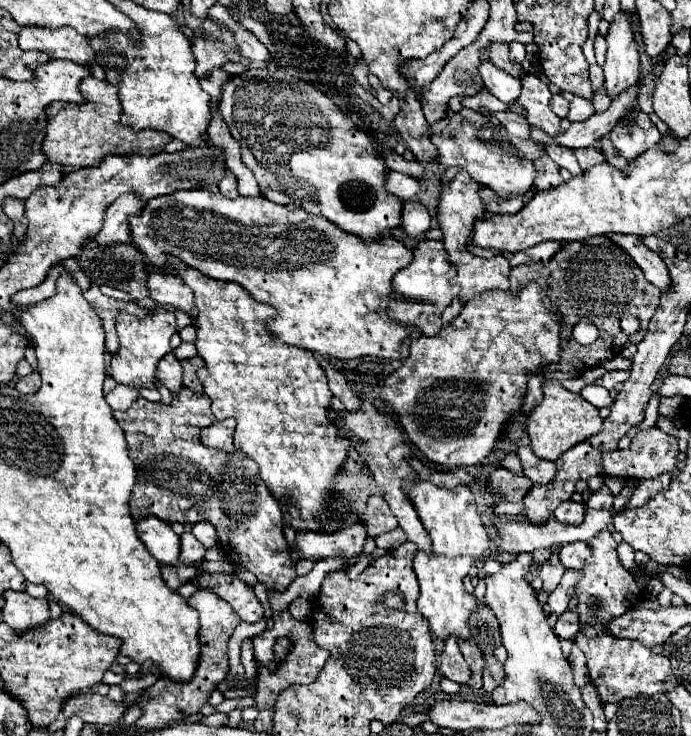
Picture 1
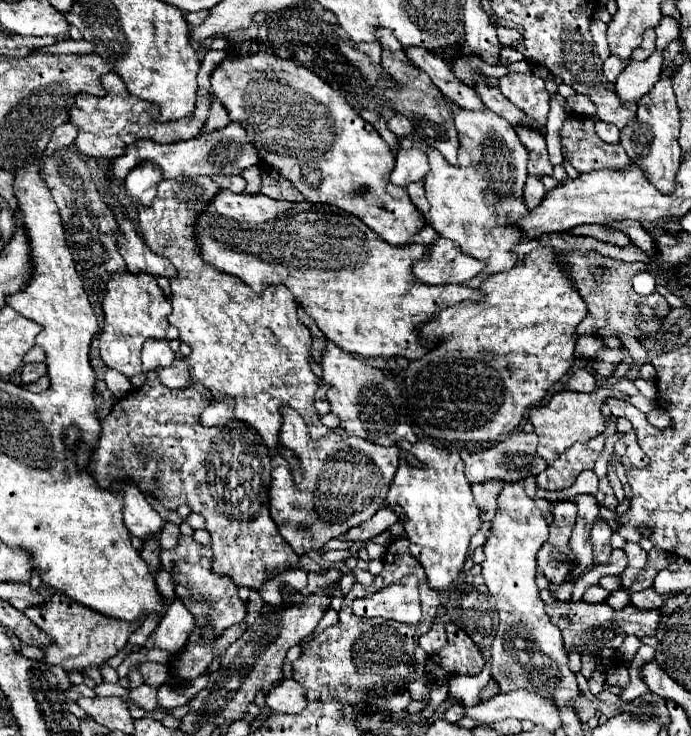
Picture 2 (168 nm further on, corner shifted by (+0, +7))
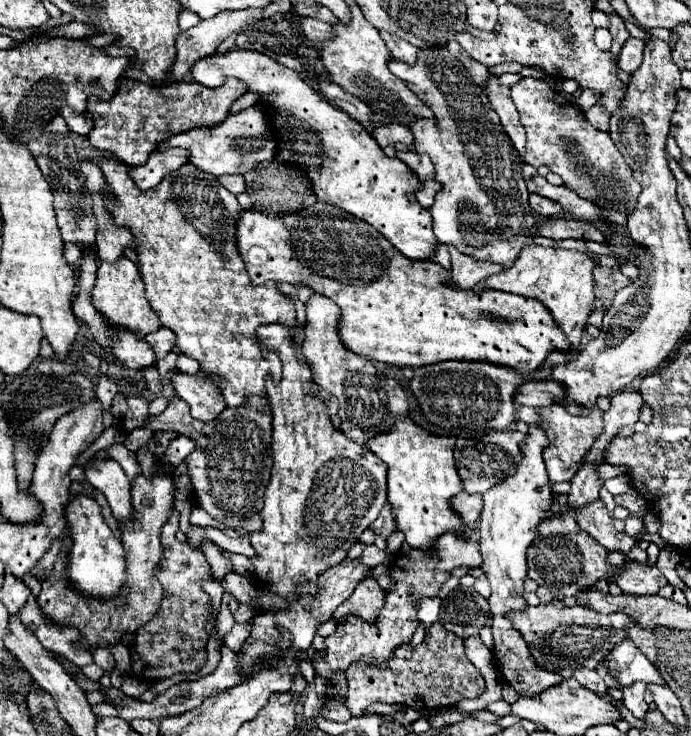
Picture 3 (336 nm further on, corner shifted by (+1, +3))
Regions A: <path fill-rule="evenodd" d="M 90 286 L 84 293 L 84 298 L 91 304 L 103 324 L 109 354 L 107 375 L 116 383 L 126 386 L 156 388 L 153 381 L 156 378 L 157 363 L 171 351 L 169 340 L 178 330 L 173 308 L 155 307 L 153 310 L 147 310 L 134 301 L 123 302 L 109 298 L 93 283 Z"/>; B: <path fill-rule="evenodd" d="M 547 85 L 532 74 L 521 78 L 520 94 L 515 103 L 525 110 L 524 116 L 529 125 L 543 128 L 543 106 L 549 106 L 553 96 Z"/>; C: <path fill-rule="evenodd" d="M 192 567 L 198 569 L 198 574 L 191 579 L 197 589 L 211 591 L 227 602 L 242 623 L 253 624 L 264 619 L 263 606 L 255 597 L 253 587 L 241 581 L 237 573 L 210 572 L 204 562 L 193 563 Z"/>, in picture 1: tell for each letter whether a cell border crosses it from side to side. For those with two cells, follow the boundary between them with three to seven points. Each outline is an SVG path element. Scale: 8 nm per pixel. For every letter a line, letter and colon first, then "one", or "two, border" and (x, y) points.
A: two, border (150, 310), (142, 317), (121, 310), (114, 317), (117, 346), (114, 353), (109, 356)
B: one
C: one

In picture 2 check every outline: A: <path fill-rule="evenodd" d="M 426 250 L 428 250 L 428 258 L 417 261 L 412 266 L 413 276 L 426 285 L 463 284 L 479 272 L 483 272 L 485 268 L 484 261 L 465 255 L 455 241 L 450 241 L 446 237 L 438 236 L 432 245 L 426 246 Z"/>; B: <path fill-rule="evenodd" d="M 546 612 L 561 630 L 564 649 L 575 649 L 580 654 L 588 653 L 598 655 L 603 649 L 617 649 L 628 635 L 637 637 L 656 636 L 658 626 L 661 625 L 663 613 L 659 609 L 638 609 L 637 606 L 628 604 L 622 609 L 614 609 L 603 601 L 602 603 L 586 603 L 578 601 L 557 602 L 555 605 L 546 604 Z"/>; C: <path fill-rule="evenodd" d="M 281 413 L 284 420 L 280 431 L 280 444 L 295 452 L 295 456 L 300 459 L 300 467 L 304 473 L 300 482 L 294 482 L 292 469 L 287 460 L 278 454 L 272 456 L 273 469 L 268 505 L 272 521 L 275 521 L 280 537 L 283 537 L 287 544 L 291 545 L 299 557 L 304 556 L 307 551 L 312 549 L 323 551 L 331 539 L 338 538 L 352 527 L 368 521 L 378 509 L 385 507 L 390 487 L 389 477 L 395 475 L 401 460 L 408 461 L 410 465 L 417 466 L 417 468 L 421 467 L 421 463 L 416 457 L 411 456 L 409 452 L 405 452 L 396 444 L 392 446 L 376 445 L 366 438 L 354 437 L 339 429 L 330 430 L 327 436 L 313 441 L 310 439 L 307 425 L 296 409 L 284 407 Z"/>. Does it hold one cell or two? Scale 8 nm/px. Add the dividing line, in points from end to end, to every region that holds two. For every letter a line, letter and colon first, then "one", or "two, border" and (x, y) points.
A: one
B: one
C: one

